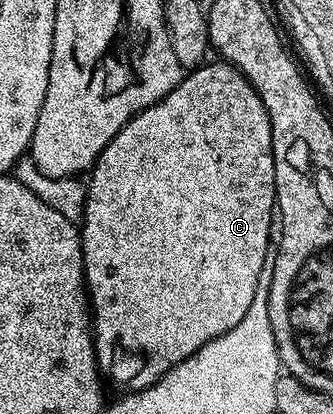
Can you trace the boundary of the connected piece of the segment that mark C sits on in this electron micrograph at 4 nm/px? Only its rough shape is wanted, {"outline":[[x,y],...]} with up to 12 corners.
{"outline":[[189,70],[102,149],[79,229],[124,393],[238,325],[270,117]]}

